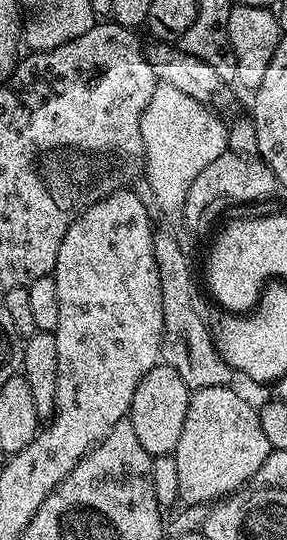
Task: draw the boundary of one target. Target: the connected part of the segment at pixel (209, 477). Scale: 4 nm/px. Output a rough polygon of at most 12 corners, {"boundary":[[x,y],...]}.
{"boundary":[[229,385],[190,396],[175,467],[185,505],[252,482],[271,446]]}

